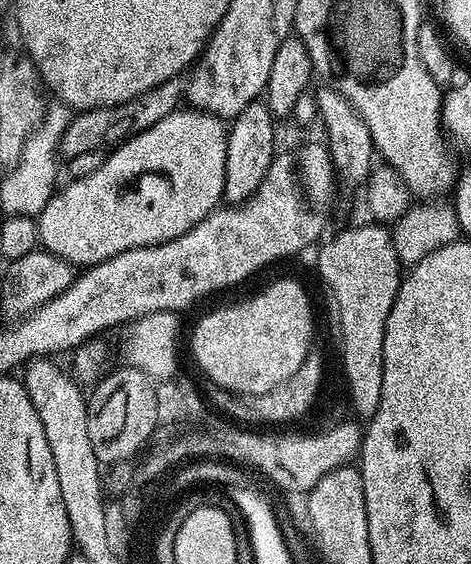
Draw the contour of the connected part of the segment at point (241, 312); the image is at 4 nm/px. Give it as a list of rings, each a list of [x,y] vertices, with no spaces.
[[[277,279],[270,287],[262,289],[258,295],[250,297],[246,303],[234,307],[221,307],[210,315],[205,315],[193,331],[193,355],[201,366],[210,384],[238,397],[248,397],[267,393],[275,385],[283,385],[299,365],[308,357],[313,343],[313,307],[309,295],[293,279]]]

